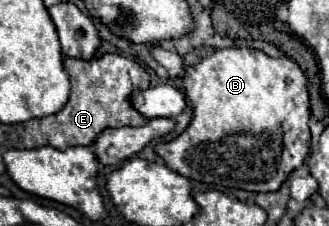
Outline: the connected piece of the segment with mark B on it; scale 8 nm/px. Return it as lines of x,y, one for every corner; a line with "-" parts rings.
225,48
219,50
219,56
207,56
185,70
183,92
193,104
193,122
179,138
155,146
155,152
171,170
203,184
249,192
275,192
305,162
311,142
307,126
311,118
309,94
305,74
291,58
271,58
253,48

